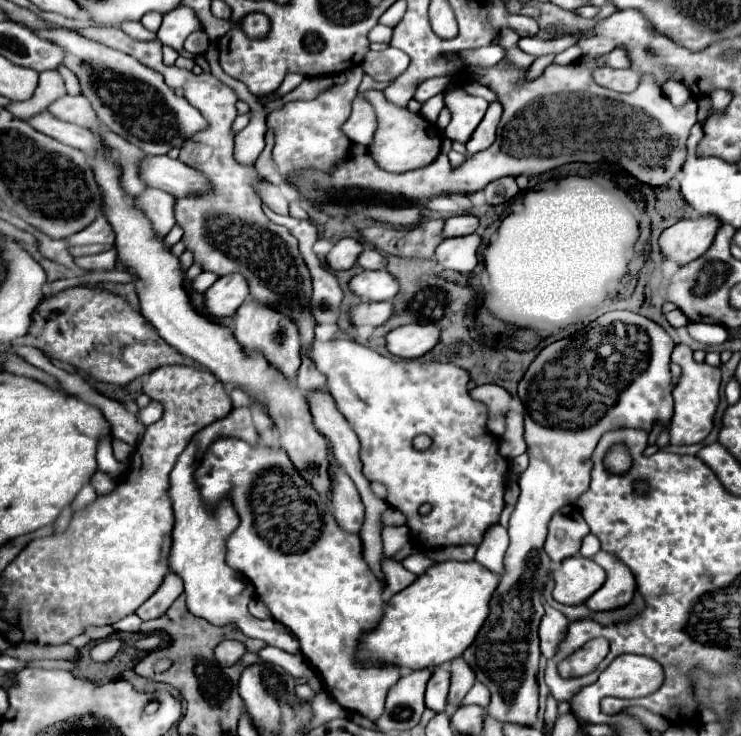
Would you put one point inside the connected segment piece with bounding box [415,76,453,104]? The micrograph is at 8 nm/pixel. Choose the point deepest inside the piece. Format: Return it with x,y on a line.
425,90

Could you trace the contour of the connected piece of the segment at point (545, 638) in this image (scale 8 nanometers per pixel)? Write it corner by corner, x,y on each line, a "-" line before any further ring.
545,606
545,616
541,620
539,628
539,638
541,638
541,654
551,660
555,656
555,650
559,648
561,642
561,626
567,626
567,620
561,622
561,612
555,608

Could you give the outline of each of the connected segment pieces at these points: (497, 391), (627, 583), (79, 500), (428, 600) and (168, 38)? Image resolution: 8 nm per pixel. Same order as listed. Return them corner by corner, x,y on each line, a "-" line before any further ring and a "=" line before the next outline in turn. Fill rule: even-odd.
485,384
485,386
477,386
471,390
471,396
483,404
489,406
489,422
487,422
487,430
495,436
501,438
505,432
505,416
509,412
509,404
511,404
511,394
495,384
=
597,552
593,560
607,572
607,580
585,604
591,610
611,610
629,604
635,594
635,576
631,570
607,552
=
85,484
85,486
79,490
79,494
77,494
75,502
73,502
73,508
83,508
83,506
87,506
91,500
95,500
95,496
97,496
95,488
93,488
91,484
=
475,560
431,566
413,584
389,598
379,624
363,632
355,660
359,664
393,664
401,670
421,670
461,656
487,618
487,600
491,600
497,582
499,576
=
175,8
163,16
161,28
157,30
157,38
175,50
181,50
185,38
191,32
201,32
201,30
203,24
199,22
199,18
191,8

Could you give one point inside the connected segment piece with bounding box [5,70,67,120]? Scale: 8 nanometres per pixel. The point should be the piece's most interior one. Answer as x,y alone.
51,87

